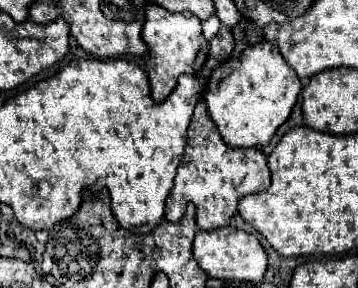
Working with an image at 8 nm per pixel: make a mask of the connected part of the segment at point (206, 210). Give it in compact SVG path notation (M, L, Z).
M198 103L190 129L188 129L188 147L184 159L178 167L174 187L166 199L166 219L178 223L184 213L188 201L196 205L198 211L198 227L204 231L220 229L230 223L236 213L238 201L244 195L260 193L270 185L270 169L266 165L266 155L260 149L232 149L228 147L218 129L214 127L206 107Z

